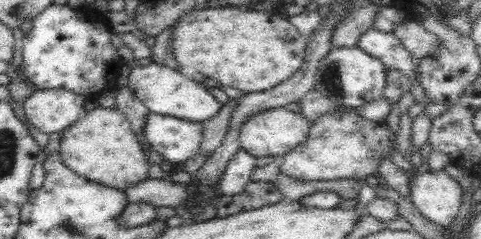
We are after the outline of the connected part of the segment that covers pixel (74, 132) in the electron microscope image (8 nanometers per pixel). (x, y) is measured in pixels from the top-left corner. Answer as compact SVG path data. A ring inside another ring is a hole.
M97 106L84 110L79 120L59 132L60 148L57 153L77 175L107 187L127 189L129 185L147 179L149 169L147 156L135 135L132 124L117 108Z

